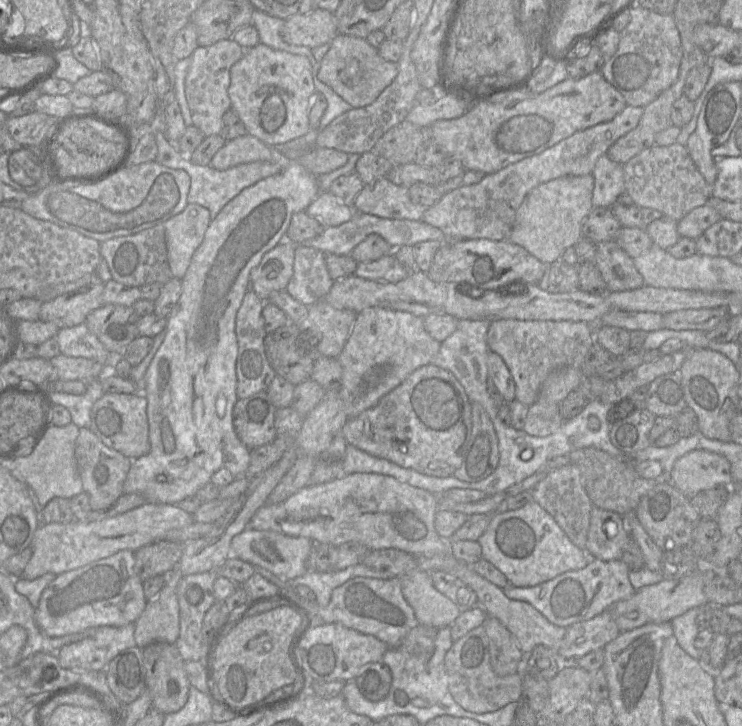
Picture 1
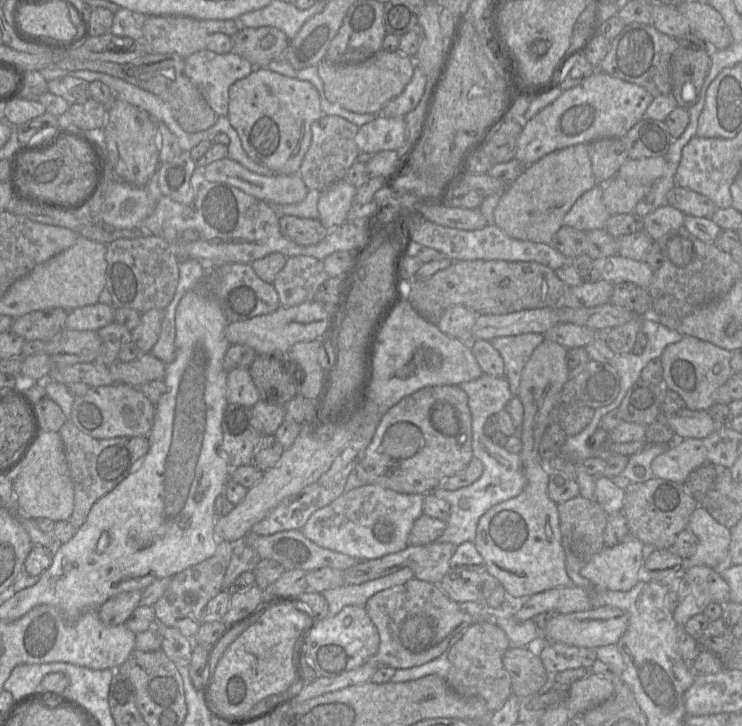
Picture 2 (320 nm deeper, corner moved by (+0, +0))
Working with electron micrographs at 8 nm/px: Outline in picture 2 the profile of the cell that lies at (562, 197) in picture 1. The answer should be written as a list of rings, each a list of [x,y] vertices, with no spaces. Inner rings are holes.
[[[587,144],[553,151],[525,166],[522,174],[507,185],[494,209],[494,224],[511,238],[550,244],[576,200],[597,183],[592,173]]]

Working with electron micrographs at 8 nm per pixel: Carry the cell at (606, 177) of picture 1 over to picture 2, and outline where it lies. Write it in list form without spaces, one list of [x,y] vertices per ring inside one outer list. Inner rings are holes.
[[[597,183],[591,190],[582,194],[563,218],[563,226],[582,231],[605,229],[611,216],[602,201],[603,184]]]

